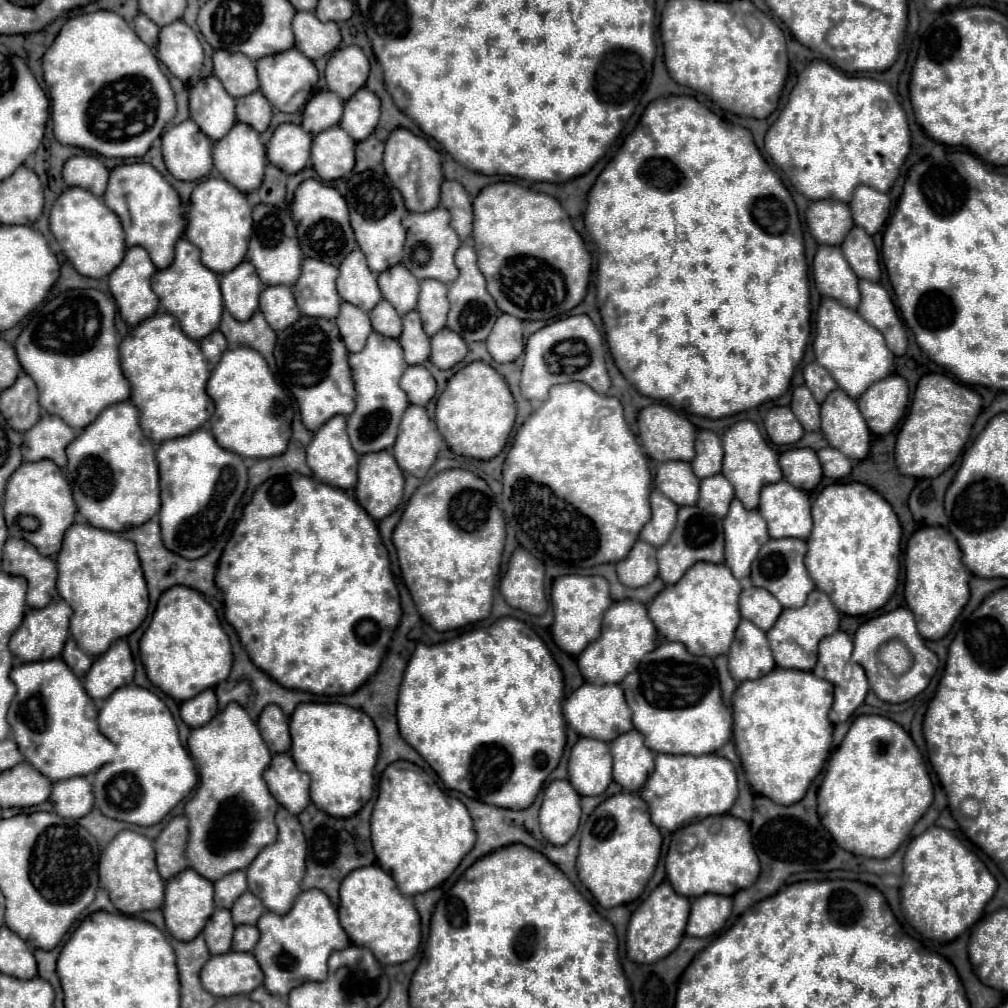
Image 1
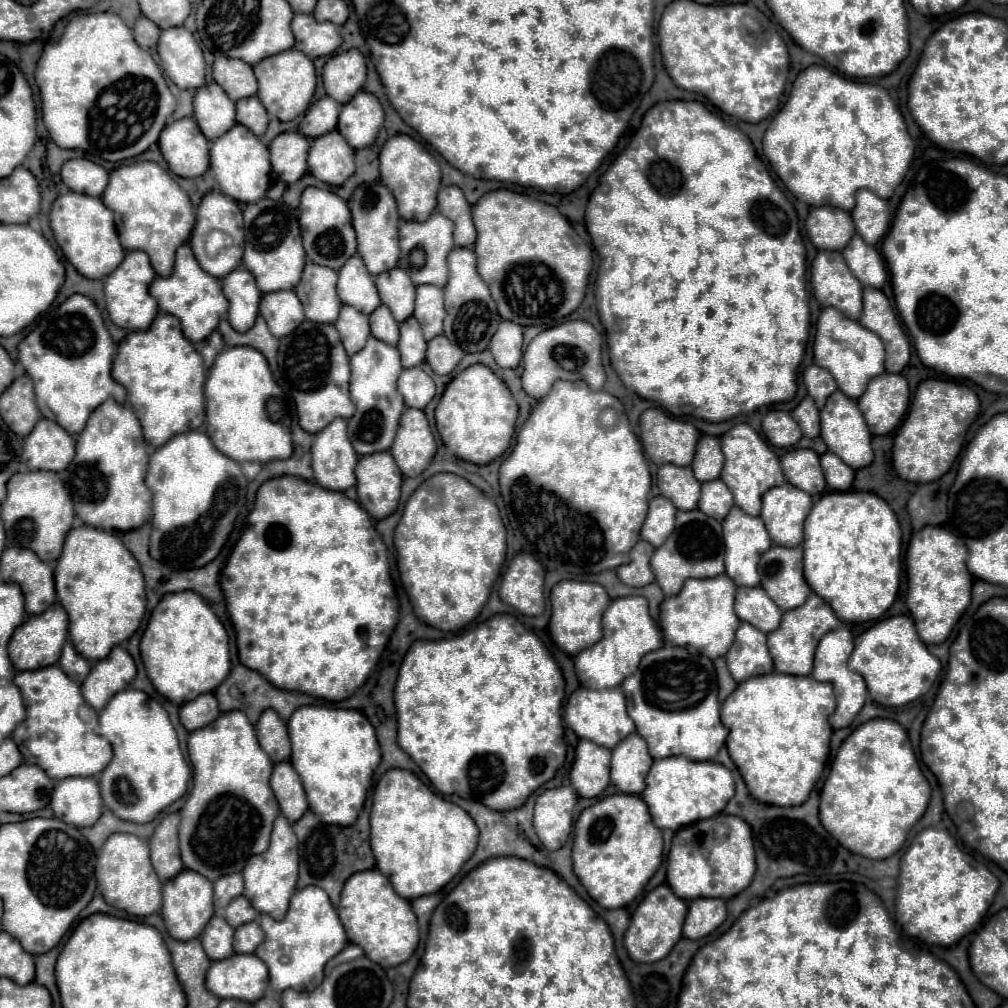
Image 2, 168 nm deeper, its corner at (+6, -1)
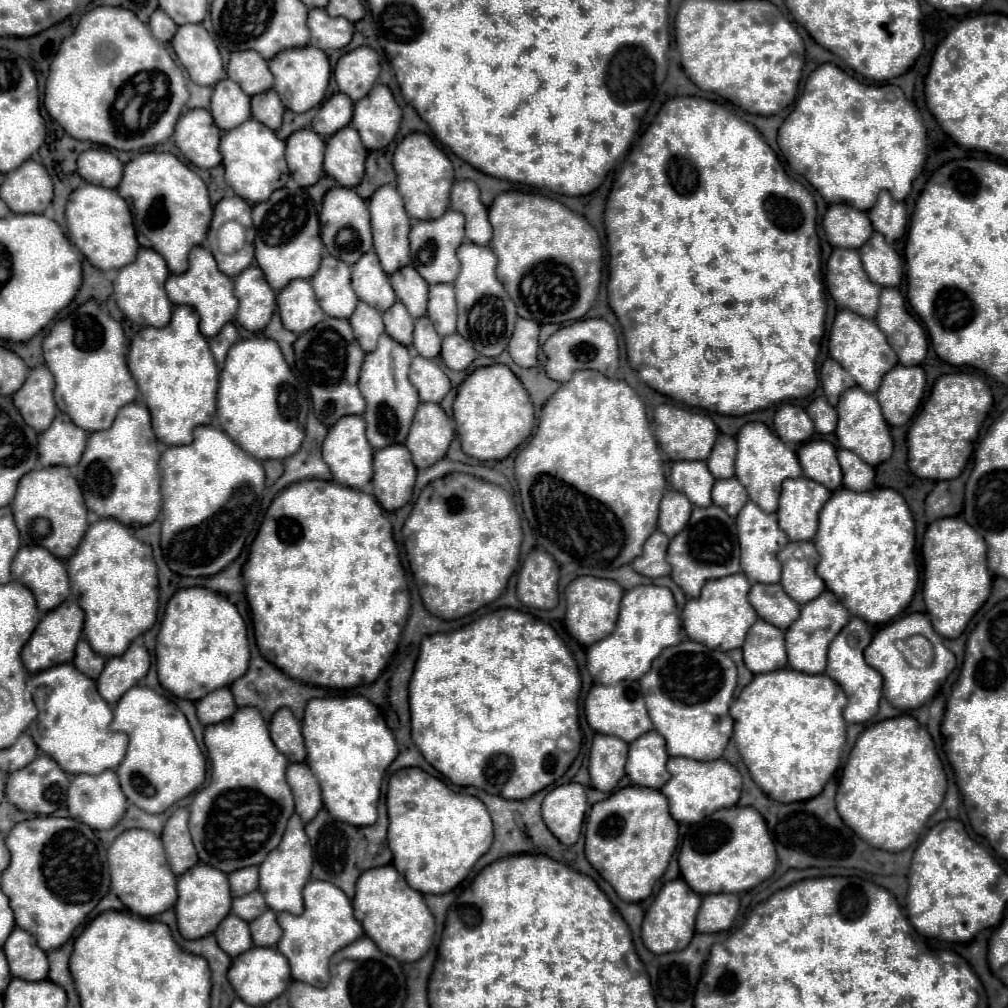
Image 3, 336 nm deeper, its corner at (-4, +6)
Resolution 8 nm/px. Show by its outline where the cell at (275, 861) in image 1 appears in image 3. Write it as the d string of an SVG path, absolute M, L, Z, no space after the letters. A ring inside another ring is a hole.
M297 814L289 818L289 826L283 834L281 846L277 850L269 852L269 858L259 866L259 890L265 894L265 902L273 912L291 912L291 914L301 914L303 912L303 896L301 890L307 884L311 876L311 866L313 866L313 854L309 846L309 838L303 830L303 822Z

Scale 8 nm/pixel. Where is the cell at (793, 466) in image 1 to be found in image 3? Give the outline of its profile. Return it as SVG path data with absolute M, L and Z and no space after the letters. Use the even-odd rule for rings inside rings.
M811 440L797 450L797 456L803 468L803 476L821 482L831 492L841 488L843 474L837 460L837 450L831 442Z

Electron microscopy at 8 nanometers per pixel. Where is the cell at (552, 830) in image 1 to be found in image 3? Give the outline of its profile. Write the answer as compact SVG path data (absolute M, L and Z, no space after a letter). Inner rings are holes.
M563 784L551 790L543 800L543 820L555 838L563 844L575 844L587 810L585 788L581 784Z

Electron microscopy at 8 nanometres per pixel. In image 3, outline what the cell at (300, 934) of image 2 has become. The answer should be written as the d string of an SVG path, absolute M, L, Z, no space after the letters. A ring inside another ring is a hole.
M309 880L303 888L305 912L301 916L293 916L281 912L277 916L279 926L283 928L283 938L277 944L277 950L289 958L289 966L293 970L293 978L301 982L309 982L311 986L323 988L329 982L329 960L343 946L355 942L363 936L363 926L353 916L351 900L345 892L331 882L325 880Z

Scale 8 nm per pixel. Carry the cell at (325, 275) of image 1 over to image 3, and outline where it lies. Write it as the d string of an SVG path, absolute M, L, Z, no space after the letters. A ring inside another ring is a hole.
M327 256L321 262L321 270L311 278L313 290L327 316L349 318L359 302L351 288L351 268L339 258Z

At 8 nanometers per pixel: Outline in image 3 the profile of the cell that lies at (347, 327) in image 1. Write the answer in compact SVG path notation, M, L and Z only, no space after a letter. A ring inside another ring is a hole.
M359 302L353 318L349 318L349 324L353 326L353 334L359 342L359 346L365 352L373 352L377 346L379 336L383 334L385 326L383 326L383 318L381 312L365 302Z

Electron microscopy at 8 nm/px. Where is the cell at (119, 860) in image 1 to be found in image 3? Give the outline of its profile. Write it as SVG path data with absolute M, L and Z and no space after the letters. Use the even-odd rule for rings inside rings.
M125 830L107 850L111 890L137 916L157 916L177 902L177 876L169 870L161 838L149 830Z

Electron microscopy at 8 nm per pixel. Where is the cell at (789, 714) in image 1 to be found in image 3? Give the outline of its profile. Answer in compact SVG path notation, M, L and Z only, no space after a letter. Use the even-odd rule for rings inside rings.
M791 668L775 670L769 674L757 674L739 694L729 708L733 718L733 740L749 768L753 782L773 800L791 804L815 798L827 780L834 776L841 763L841 750L845 744L847 722L843 718L845 692L827 674L803 674Z

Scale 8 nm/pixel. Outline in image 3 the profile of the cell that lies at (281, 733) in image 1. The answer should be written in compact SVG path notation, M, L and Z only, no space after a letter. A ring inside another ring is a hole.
M279 708L271 720L271 738L275 746L289 758L289 762L305 760L305 742L301 726L289 708Z

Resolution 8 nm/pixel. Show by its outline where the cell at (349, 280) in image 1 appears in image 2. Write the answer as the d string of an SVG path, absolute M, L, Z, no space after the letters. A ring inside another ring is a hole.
M357 253L337 273L337 295L345 305L351 305L365 315L373 313L381 305L375 289L375 277L367 273L363 259Z

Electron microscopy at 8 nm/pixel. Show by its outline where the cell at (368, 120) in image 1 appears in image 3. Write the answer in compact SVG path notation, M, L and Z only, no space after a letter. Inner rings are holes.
M377 84L361 102L355 104L351 126L361 134L367 150L389 146L401 124L401 108L387 86Z

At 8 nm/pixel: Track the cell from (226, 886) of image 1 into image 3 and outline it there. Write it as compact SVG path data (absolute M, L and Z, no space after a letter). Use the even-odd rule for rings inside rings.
M247 866L245 870L235 870L233 874L229 874L229 882L231 882L231 896L245 896L245 894L257 890L257 884L259 884L257 866Z

